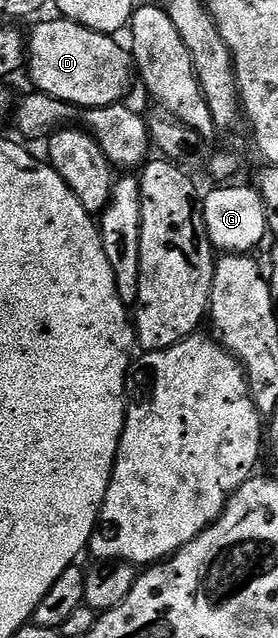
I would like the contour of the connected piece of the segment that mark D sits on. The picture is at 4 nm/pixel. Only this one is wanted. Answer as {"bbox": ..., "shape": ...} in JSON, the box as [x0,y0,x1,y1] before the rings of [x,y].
{"bbox":[25,18,133,109],"shape":[[[56,18],[57,20],[53,22],[39,22],[35,27],[32,28],[31,34],[29,30],[29,37],[26,39],[27,43],[27,60],[25,63],[25,74],[31,77],[31,82],[36,91],[41,94],[48,94],[53,96],[54,99],[59,99],[63,103],[70,104],[73,108],[84,109],[95,109],[97,107],[107,107],[113,104],[120,103],[125,97],[123,97],[128,88],[129,82],[132,78],[133,80],[133,59],[130,55],[130,51],[123,45],[118,44],[119,41],[116,37],[112,35],[107,35],[103,33],[93,32],[91,29],[85,28],[83,25],[77,25],[76,22],[69,21],[64,18]]]}

